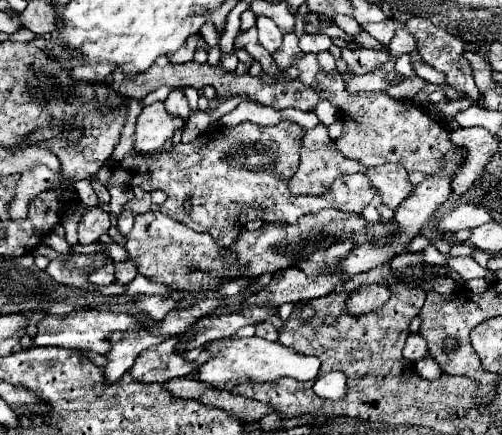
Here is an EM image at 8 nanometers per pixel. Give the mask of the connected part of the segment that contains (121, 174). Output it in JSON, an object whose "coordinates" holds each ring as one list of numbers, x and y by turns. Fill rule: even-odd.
{"coordinates":[[281,121,269,127,255,123,217,127,215,133,203,133,185,145,179,143,159,157,129,155,115,167,109,183,125,181,125,185,131,185,137,179,141,181,143,191,163,189,169,199,161,205,161,213,185,223,193,231,209,233,219,247,229,247,249,219,297,223,299,217,319,213,325,207,361,213,375,195,375,187,365,173,351,175,349,183,343,181,345,189,331,189,321,197,293,195,289,191,287,183,299,165,299,139,303,139,303,131,305,129,293,121],[187,201,193,203,191,211,185,209]]}

